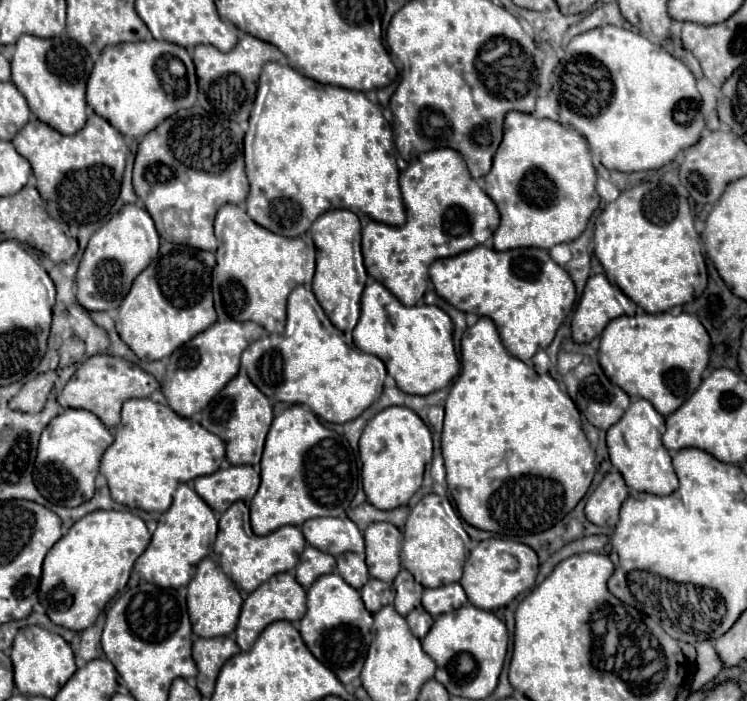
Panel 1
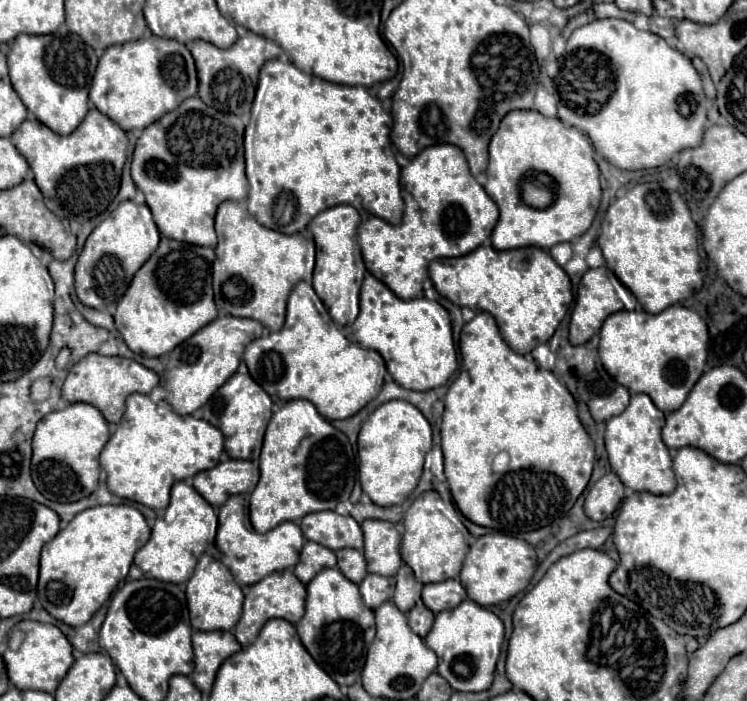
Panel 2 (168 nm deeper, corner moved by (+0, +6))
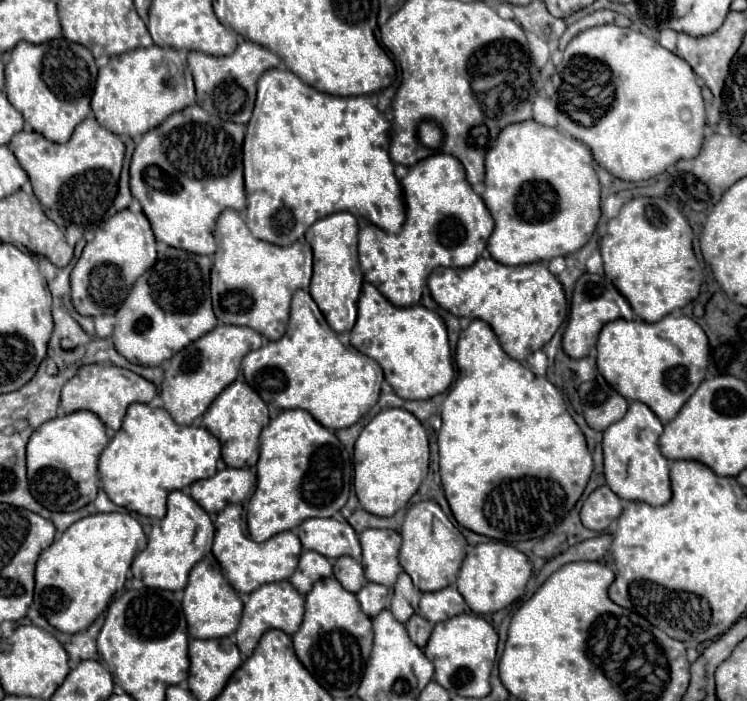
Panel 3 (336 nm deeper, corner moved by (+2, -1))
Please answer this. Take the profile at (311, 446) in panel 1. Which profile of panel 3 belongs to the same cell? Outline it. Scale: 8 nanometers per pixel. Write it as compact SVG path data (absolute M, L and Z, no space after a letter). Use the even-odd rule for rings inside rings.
M282 411L262 429L260 443L260 455L256 464L256 491L247 508L247 526L252 541L266 541L276 533L298 527L304 519L310 517L332 517L346 505L352 485L352 465L348 451L344 449L340 439L330 429L322 427L308 411Z

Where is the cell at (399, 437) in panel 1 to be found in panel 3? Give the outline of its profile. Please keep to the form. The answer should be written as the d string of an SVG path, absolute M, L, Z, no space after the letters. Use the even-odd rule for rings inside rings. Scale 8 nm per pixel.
M406 409L380 411L360 433L354 447L354 489L360 505L378 517L390 517L406 507L428 475L428 435Z

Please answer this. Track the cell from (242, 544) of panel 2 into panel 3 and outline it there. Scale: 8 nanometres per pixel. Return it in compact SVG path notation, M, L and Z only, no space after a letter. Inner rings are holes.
M230 504L224 511L220 511L216 516L214 526L212 553L218 559L222 574L237 593L252 593L254 589L258 589L264 583L284 581L284 579L292 577L292 573L298 565L298 557L302 553L300 539L292 531L284 531L284 533L270 537L264 543L256 543L244 534L241 507L236 504Z

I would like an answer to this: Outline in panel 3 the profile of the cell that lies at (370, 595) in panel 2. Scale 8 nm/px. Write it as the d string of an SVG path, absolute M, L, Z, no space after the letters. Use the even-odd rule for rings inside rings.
M366 583L358 593L356 593L358 601L360 601L360 607L366 615L370 617L376 617L382 609L388 609L390 607L390 601L388 601L388 589L384 585L378 585L378 583Z

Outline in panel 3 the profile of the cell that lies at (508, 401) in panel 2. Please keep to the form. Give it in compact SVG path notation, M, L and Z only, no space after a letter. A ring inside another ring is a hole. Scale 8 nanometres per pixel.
M470 319L470 327L466 331L460 333L457 346L454 353L454 360L456 366L456 376L453 385L447 392L444 405L442 405L442 426L438 431L438 450L439 450L439 472L441 477L442 489L444 495L448 499L448 505L452 509L452 515L461 527L466 527L474 533L492 537L496 541L526 541L526 539L536 539L536 537L544 537L550 529L558 527L560 521L568 515L568 511L576 505L576 501L580 499L580 495L584 493L584 487L590 479L590 475L594 470L594 463L588 447L586 447L586 439L584 433L580 431L580 427L576 424L574 419L570 417L566 403L564 403L564 395L550 383L546 376L546 370L543 368L543 347L530 353L526 357L524 363L510 359L496 335L492 333L492 327L488 323L484 323L482 319Z

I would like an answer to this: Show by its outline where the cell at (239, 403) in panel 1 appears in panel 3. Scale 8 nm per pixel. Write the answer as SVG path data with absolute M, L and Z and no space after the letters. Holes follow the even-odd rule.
M236 379L212 401L202 417L202 425L222 443L222 459L228 467L250 469L258 461L260 431L268 425L268 419L268 407L260 395L244 379Z

